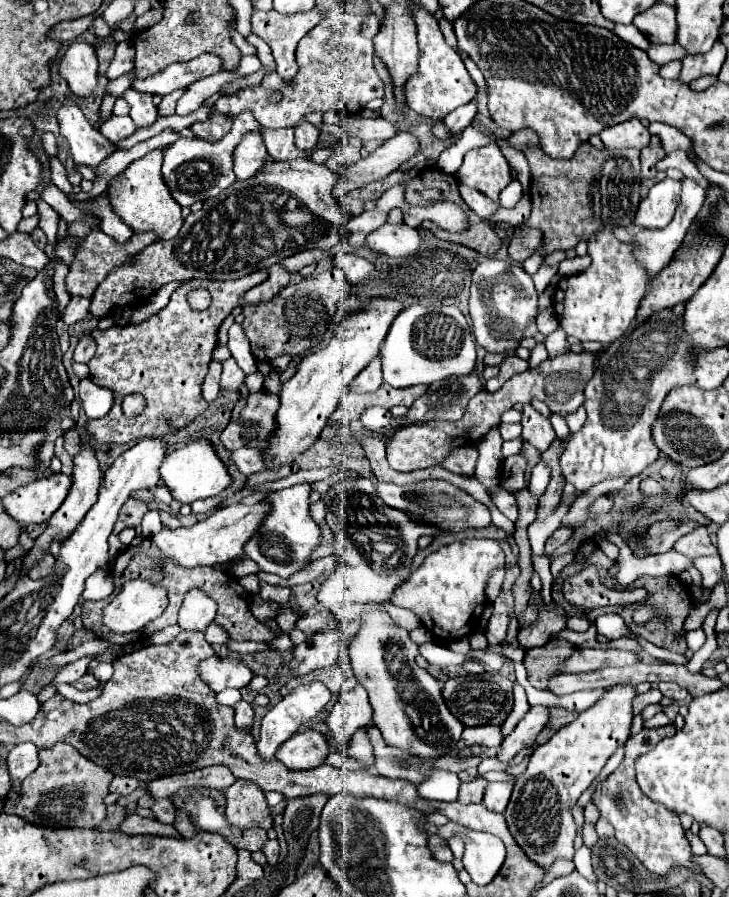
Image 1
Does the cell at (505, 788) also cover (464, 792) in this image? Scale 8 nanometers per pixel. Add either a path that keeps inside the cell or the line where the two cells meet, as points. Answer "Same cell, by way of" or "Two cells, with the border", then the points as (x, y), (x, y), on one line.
Two cells, with the border (482, 804), (485, 791), (488, 787), (488, 783)

